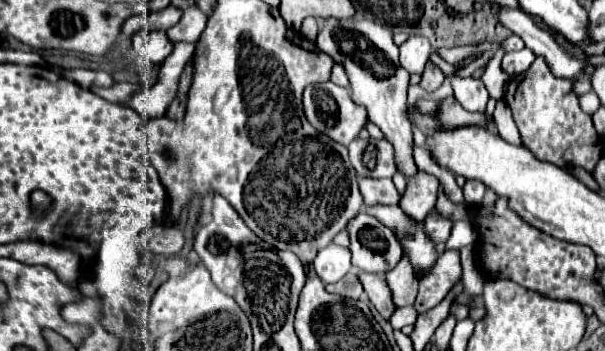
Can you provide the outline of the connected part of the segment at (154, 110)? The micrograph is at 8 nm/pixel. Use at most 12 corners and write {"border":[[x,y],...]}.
{"border":[[176,43],[156,85],[144,91],[140,115],[164,117],[194,45]]}

